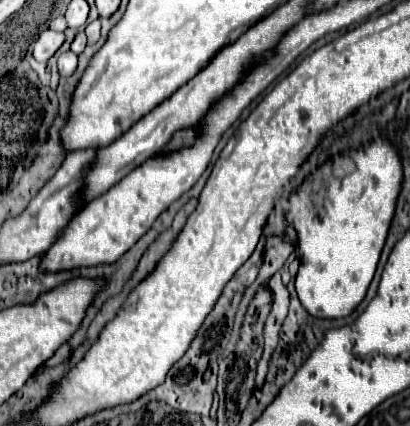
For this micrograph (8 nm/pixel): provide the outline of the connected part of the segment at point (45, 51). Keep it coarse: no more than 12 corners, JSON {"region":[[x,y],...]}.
{"region":[[41,32],[33,44],[33,58],[47,62],[65,36]]}

